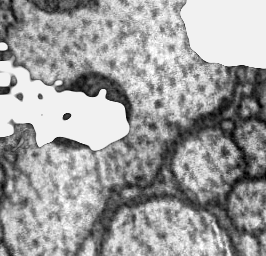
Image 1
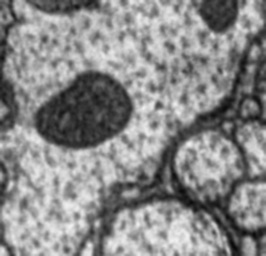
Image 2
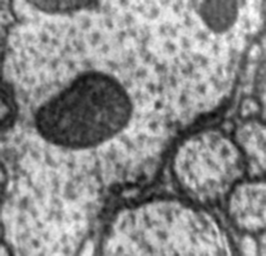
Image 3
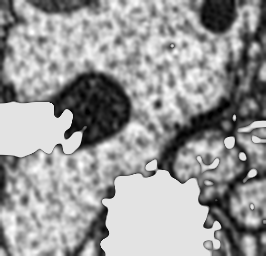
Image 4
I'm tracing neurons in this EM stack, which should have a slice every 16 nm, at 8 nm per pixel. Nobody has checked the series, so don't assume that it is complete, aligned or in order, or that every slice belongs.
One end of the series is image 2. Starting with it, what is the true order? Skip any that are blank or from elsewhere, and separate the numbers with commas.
2, 3, 1, 4

